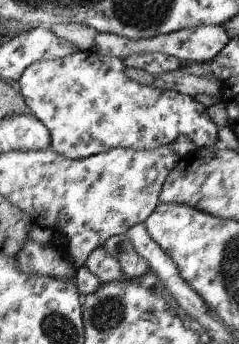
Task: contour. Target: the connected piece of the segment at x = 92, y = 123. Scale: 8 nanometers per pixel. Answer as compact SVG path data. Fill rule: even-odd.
M93 49L76 50L66 58L45 58L34 63L19 80L21 93L35 114L50 130L53 149L74 160L88 158L115 148L153 151L172 144L184 135L197 148L215 147L220 129L208 115L208 108L192 96L173 90L162 90L126 77L124 60L102 56Z

